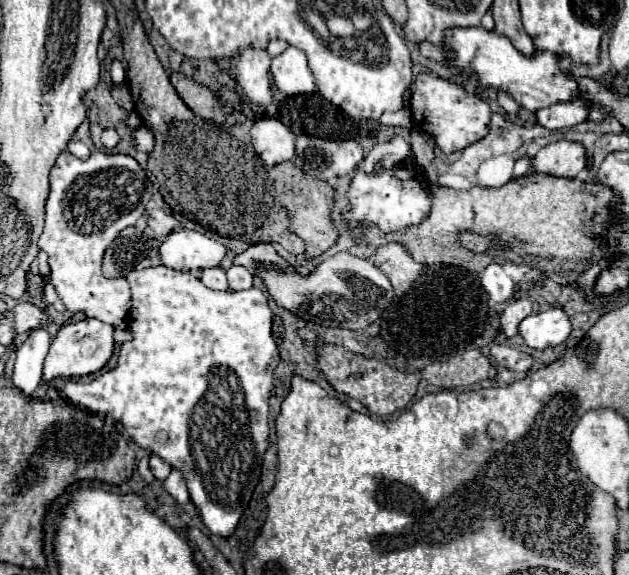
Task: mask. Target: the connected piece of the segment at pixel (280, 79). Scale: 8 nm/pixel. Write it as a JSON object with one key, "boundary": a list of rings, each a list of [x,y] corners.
{"boundary":[[[288,46],[280,56],[272,60],[270,74],[278,90],[286,96],[310,94],[316,90],[306,54],[294,46]]]}

